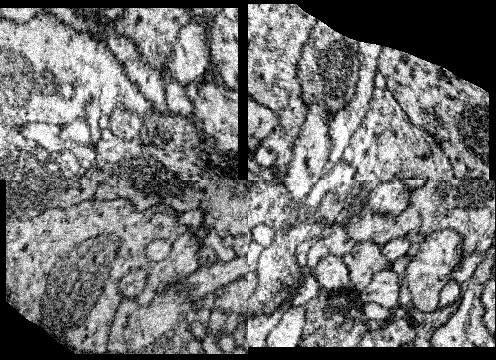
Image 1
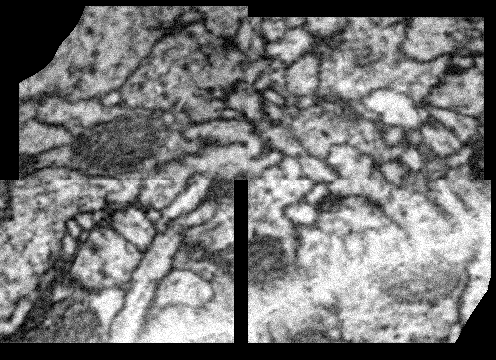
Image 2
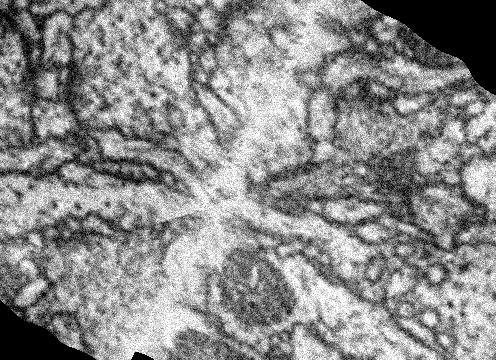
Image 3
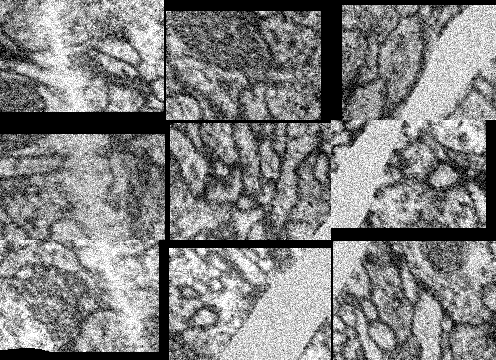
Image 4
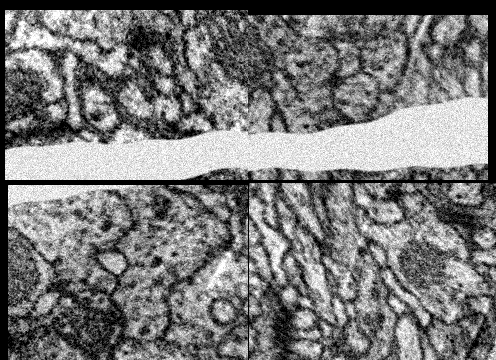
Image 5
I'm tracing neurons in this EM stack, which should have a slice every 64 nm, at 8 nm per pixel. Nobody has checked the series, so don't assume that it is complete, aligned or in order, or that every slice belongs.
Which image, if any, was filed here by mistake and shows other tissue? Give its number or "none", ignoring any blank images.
3

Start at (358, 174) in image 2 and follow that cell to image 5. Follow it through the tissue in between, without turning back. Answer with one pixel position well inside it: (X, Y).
(347, 285)

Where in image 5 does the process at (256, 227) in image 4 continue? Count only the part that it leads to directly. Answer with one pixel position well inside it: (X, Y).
(295, 277)

